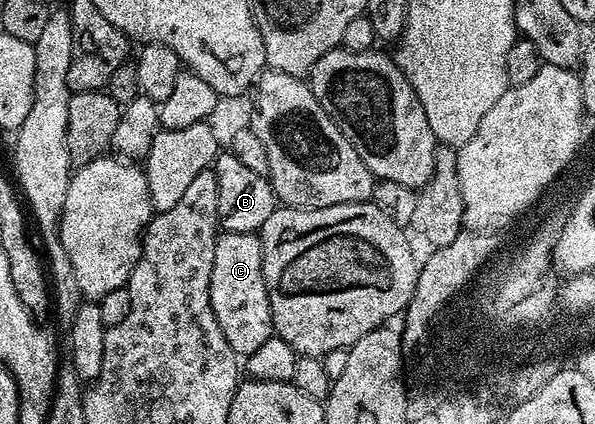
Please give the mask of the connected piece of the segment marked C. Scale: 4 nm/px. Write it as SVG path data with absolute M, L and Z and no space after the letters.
M222 231L216 241L216 257L212 257L212 277L210 278L210 300L212 313L216 313L216 321L220 325L220 333L224 333L224 341L232 345L234 354L239 357L251 355L264 341L274 335L274 322L268 301L268 289L264 281L264 253L262 240L257 234L228 233Z

